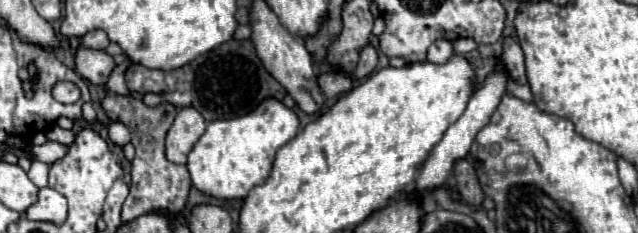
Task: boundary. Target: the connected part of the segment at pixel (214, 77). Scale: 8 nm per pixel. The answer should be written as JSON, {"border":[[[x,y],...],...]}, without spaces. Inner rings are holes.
{"border":[[[228,40],[226,44],[198,56],[190,64],[178,68],[178,70],[150,70],[142,64],[132,64],[126,70],[126,86],[130,92],[138,94],[160,94],[166,102],[174,104],[176,108],[182,106],[194,106],[206,122],[220,120],[220,118],[236,118],[244,116],[246,112],[254,110],[264,98],[276,98],[282,100],[286,90],[276,82],[262,66],[260,58],[256,56],[256,50],[250,40]]]}

